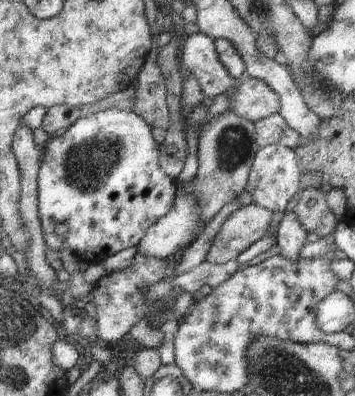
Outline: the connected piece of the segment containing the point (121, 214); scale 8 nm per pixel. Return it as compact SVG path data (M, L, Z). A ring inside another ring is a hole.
M118 108L91 113L60 136L49 138L39 171L39 214L52 254L69 248L80 259L96 255L96 261L104 262L125 249L138 246L147 231L174 208L178 183L160 167L160 147L154 139L153 127L134 111ZM58 223L67 226L62 237L56 235Z

